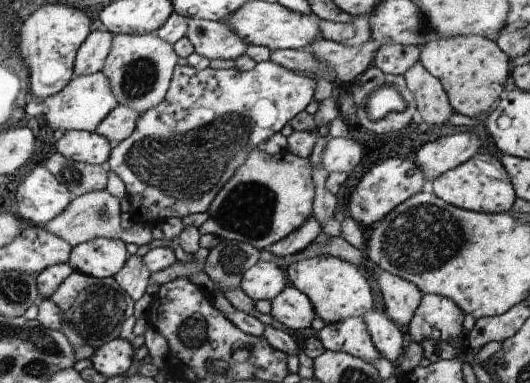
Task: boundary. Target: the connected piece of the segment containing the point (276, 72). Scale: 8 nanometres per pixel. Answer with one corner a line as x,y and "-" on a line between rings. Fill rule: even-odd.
269,59
257,62
250,71
236,68
216,70
213,67
197,71
188,65
177,64
165,99
141,114
134,132
121,144
113,146
108,160
107,169
118,175
125,184
128,198
133,202
132,213
136,222
153,227
163,223
168,217
182,219
191,213
207,211
214,197
245,163
249,152
265,143
269,137
290,123
292,117
305,110
314,99
316,85
315,79
297,75
-
145,189
163,193
165,203
159,205
159,211
145,211

